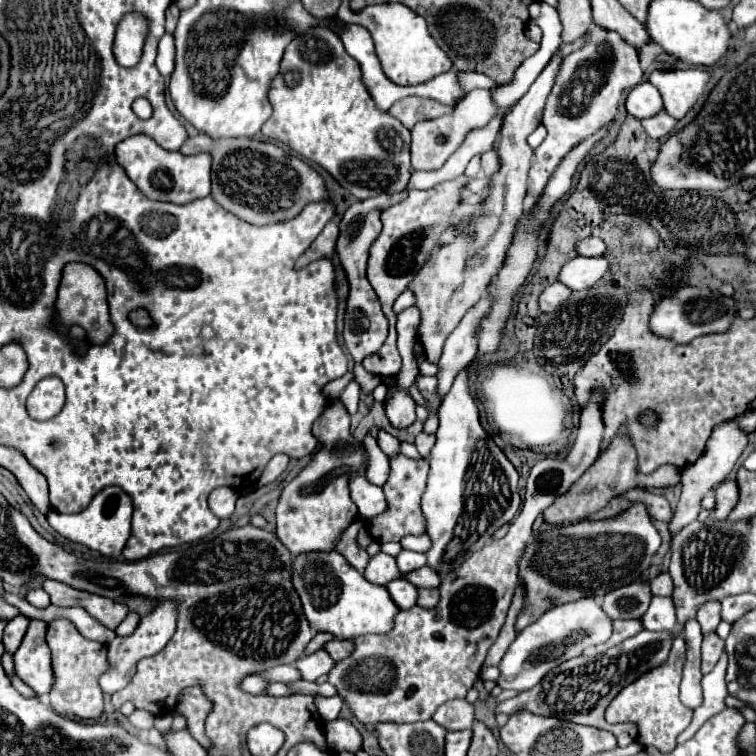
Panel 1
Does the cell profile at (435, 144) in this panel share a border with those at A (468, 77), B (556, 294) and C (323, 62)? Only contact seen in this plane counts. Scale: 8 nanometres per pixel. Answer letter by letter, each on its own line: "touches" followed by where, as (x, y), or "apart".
A: touches (477, 88)
B: apart
C: touches (409, 150)

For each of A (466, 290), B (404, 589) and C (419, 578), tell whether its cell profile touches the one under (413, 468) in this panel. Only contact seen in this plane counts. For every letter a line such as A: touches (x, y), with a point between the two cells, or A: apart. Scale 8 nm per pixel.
A: apart
B: apart
C: apart

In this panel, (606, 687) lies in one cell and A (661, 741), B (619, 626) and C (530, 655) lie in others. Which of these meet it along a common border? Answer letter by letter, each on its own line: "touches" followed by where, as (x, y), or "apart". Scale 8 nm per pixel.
A: touches (629, 684)
B: touches (626, 639)
C: touches (550, 671)

